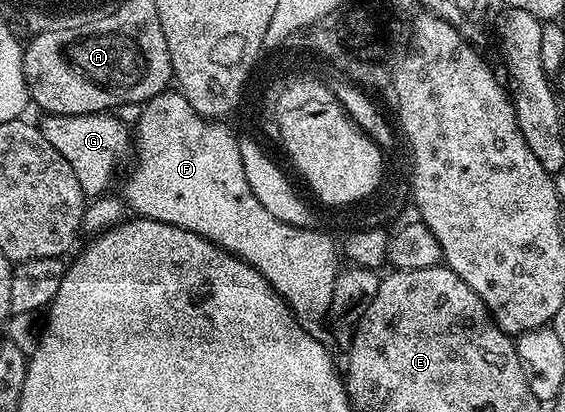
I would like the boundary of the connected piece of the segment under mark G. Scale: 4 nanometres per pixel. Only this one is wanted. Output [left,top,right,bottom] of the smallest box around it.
[37,113,133,197]

